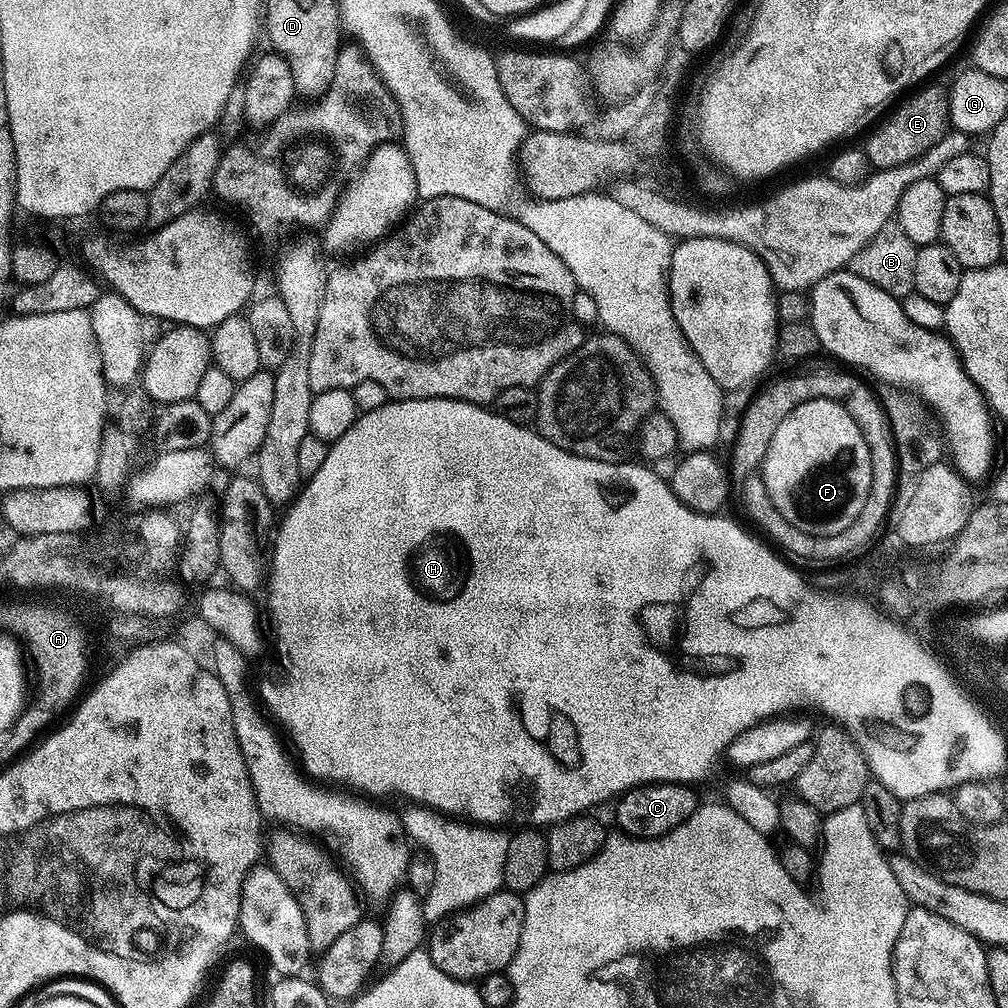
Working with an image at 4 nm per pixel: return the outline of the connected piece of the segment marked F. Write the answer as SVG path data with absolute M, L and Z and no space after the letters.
M818 398L802 402L779 423L770 439L769 449L766 450L762 475L766 494L770 494L770 502L778 506L778 514L782 514L786 522L815 536L838 534L846 530L846 526L850 526L858 514L862 514L862 506L866 506L872 485L870 450L866 446L866 438L862 438L862 430L858 430L858 422L850 418L843 403Z

